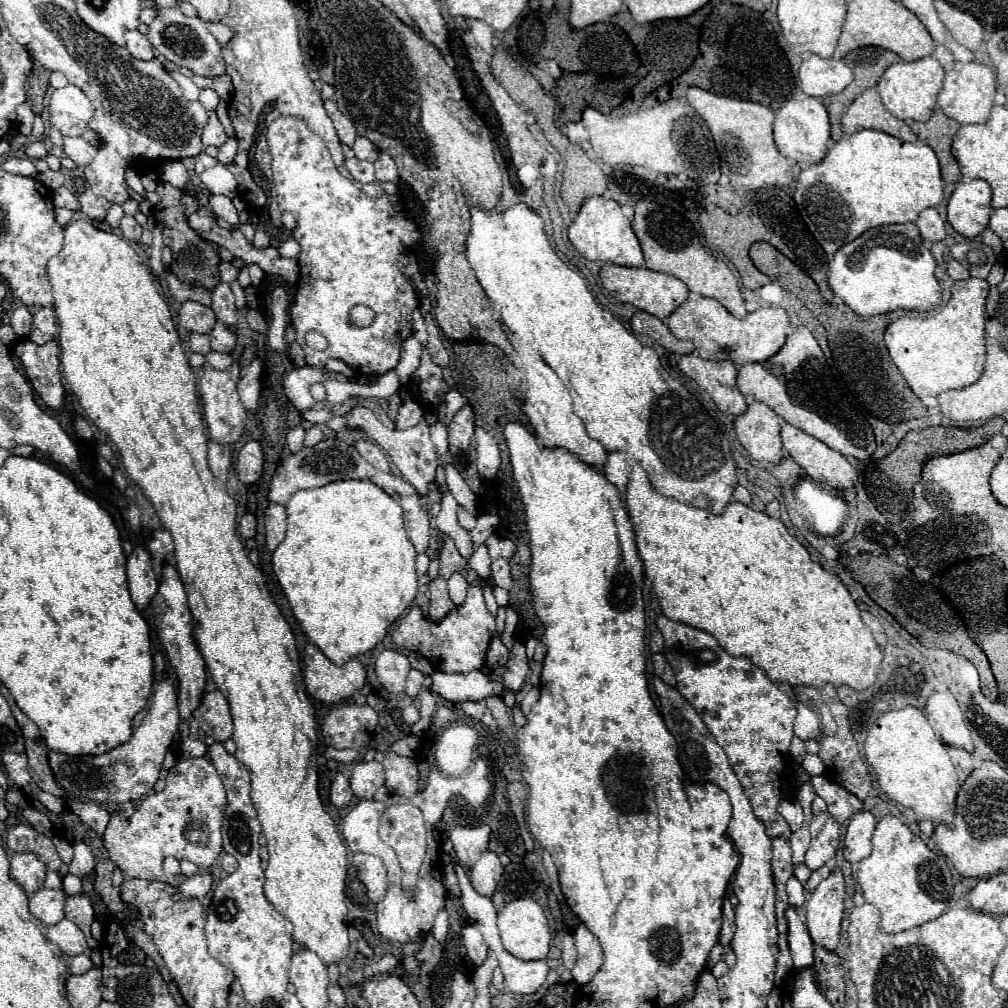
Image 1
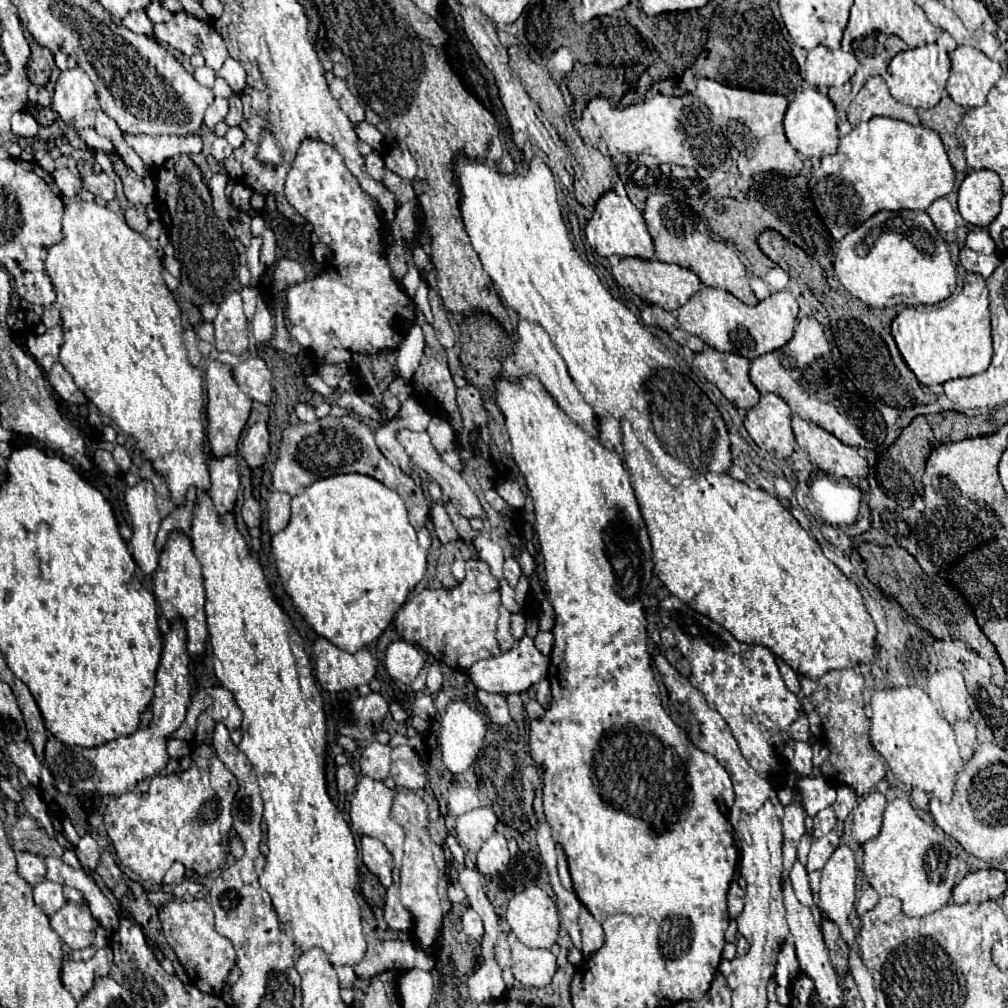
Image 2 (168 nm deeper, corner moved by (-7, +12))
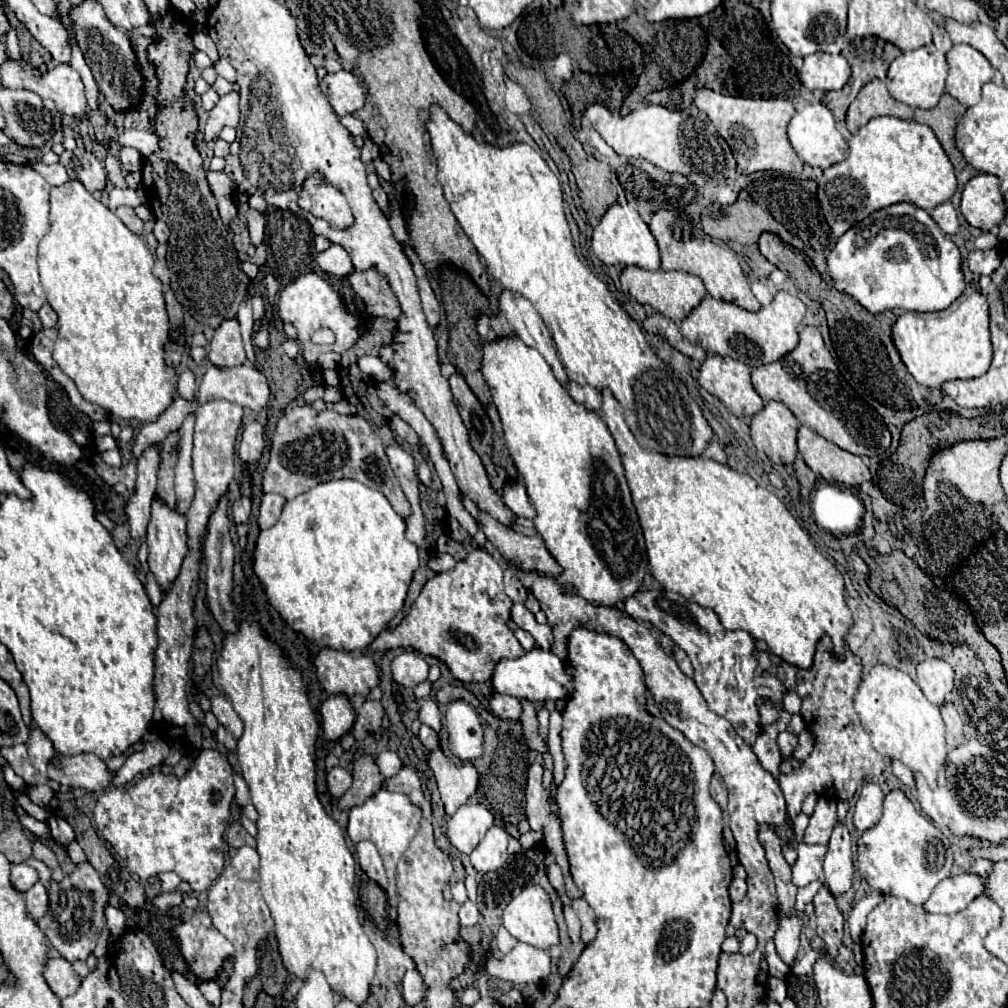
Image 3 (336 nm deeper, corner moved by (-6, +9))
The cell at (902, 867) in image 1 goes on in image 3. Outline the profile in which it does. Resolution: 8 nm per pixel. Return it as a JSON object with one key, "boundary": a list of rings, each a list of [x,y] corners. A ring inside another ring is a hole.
{"boundary":[[[892,790],[884,798],[884,812],[876,826],[868,828],[858,838],[858,870],[860,876],[884,896],[906,898],[912,904],[922,906],[936,884],[950,876],[952,848],[950,840],[906,798],[902,790]]]}

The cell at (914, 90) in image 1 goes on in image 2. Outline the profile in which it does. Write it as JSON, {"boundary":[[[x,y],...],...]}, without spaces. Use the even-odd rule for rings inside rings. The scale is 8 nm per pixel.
{"boundary":[[[931,43],[931,45],[923,45],[917,49],[905,49],[905,51],[897,53],[891,59],[883,79],[885,79],[887,89],[893,99],[897,99],[909,107],[915,107],[915,109],[931,109],[939,103],[939,99],[945,91],[949,71],[951,71],[951,65],[947,59],[947,51],[941,45]]]}

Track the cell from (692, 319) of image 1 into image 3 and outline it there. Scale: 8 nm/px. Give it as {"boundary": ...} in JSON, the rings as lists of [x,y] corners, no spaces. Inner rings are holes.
{"boundary":[[[778,292],[772,304],[760,308],[758,312],[748,312],[736,304],[716,300],[706,296],[680,324],[684,338],[692,344],[700,344],[706,352],[732,356],[742,360],[748,366],[762,366],[780,360],[784,354],[792,352],[798,346],[798,326],[802,324],[806,306],[798,296],[788,292]]]}

